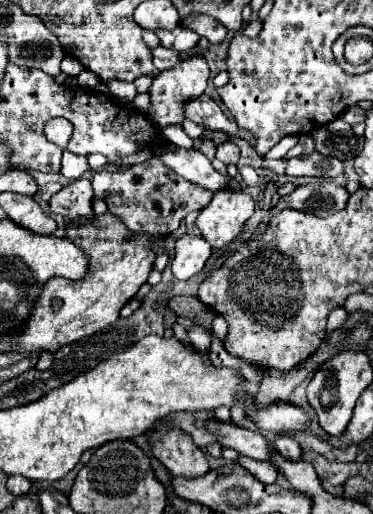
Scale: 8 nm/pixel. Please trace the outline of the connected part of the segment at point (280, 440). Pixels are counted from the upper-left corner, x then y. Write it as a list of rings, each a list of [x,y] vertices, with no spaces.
[[[278,435],[278,437],[274,439],[274,447],[276,447],[284,457],[288,457],[290,461],[298,461],[300,455],[302,455],[300,445],[298,445],[290,435]]]

